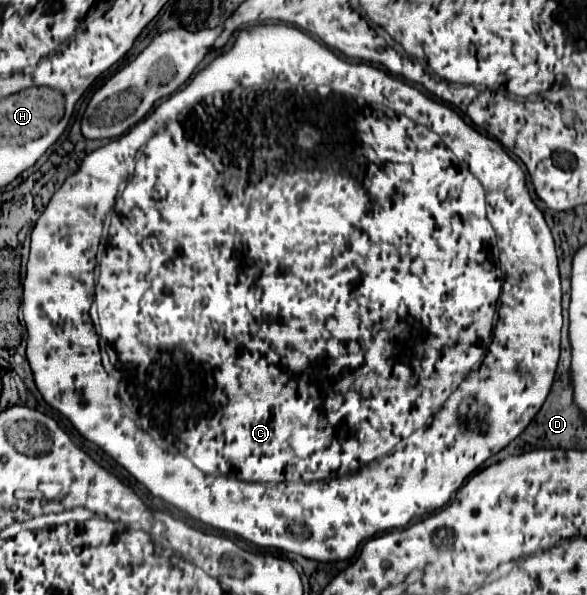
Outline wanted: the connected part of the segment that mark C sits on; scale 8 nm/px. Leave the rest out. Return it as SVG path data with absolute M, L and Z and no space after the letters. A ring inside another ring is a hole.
M258 24L258 26L242 28L238 32L232 48L220 52L204 70L200 70L194 76L194 80L188 86L184 86L180 92L174 92L168 100L160 102L152 110L152 114L148 114L144 120L140 120L130 132L126 132L124 136L120 136L116 140L110 140L108 144L100 146L94 152L90 152L82 160L80 168L72 176L68 176L66 182L56 190L56 194L48 202L46 210L38 218L38 222L36 222L36 226L32 230L30 256L28 256L26 276L24 276L24 286L22 288L24 288L24 294L22 294L22 314L24 314L24 324L26 324L26 358L30 362L36 388L42 394L42 398L52 408L56 408L58 412L62 412L86 440L94 442L108 456L112 456L120 466L124 466L140 484L144 484L150 490L152 496L162 498L164 502L176 506L178 510L190 514L192 518L196 518L196 520L200 520L204 524L210 524L210 526L214 526L218 530L234 532L234 534L242 536L244 540L254 542L256 546L276 548L283 553L302 554L302 556L318 560L318 562L346 560L346 558L354 556L356 550L358 550L358 546L364 540L372 538L374 534L386 532L386 530L404 528L410 520L426 516L426 514L442 508L444 504L448 504L448 500L462 486L462 482L480 464L484 464L492 454L500 452L518 434L522 434L524 428L530 424L530 420L536 416L536 412L540 410L540 406L544 404L544 400L548 396L548 392L540 394L540 390L550 390L561 349L563 309L560 306L562 292L560 292L556 246L554 246L550 228L548 228L542 212L536 208L536 204L532 202L532 198L528 194L522 168L506 154L506 150L502 148L502 144L496 142L490 136L480 134L478 130L474 130L472 126L468 126L454 110L450 110L448 106L444 106L444 104L440 104L440 102L436 102L436 100L432 100L428 96L424 96L422 92L418 92L413 85L406 81L392 78L384 70L378 70L378 68L374 68L370 64L350 64L350 62L338 58L330 48L326 48L318 40L310 38L308 34L304 34L302 30L298 30L296 26L288 26L288 24ZM108 212L112 214L110 228L108 228L108 244L106 244L104 256L102 256L99 262L100 275L95 284L94 266L96 266L96 252L98 252L98 244L102 240L104 220L106 220ZM92 296L95 297L97 306L100 336L108 340L108 344L112 348L108 352L112 356L110 362L112 362L112 366L116 370L120 370L122 378L110 378L106 374L104 366L102 366L98 336L96 336L94 324L92 324L90 314L88 314L90 304L92 304ZM326 332L330 334L330 380L324 380L326 374L322 372L322 376L320 376L320 370L318 370L320 368L318 366L318 358L324 354L324 342L322 342L322 338L324 338ZM520 336L530 336L530 338L526 338L526 342L528 342L526 348L520 348ZM473 402L482 403L488 408L489 420L486 422L486 425L485 421L475 422L472 420L470 428L467 429L466 412Z

